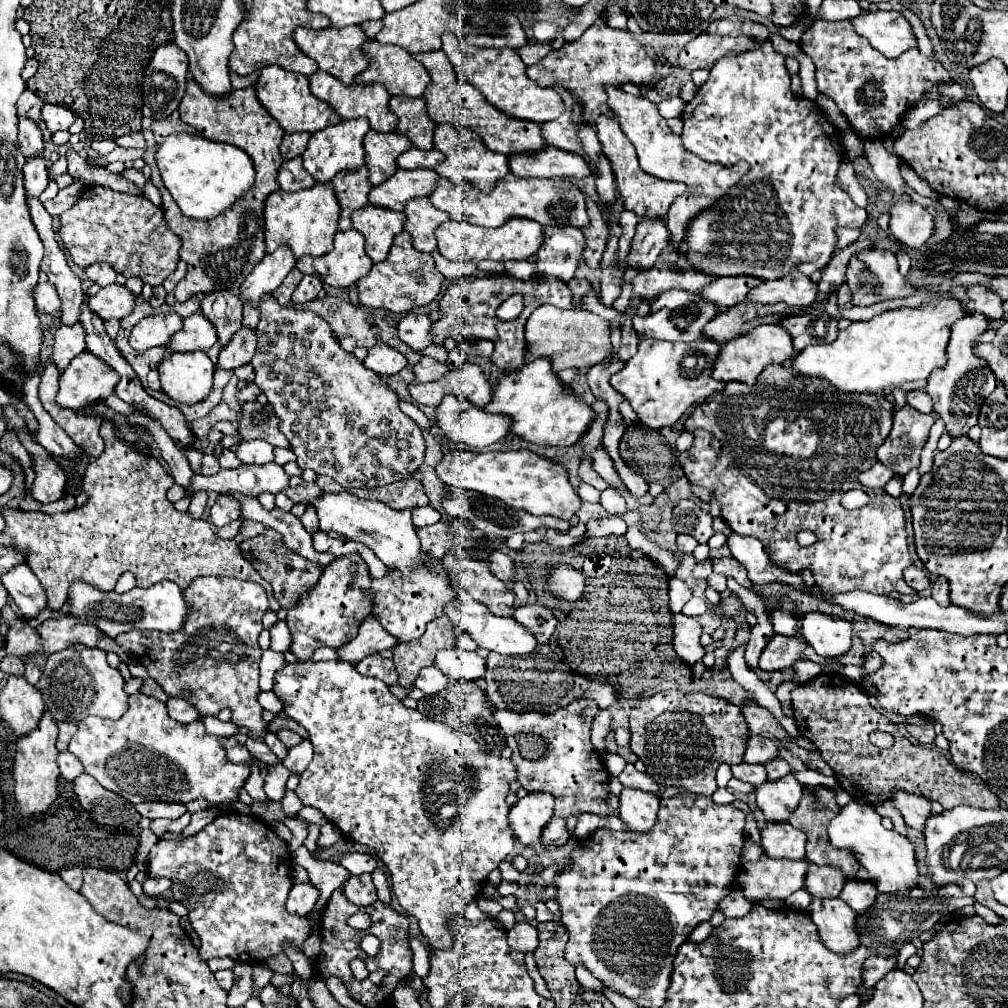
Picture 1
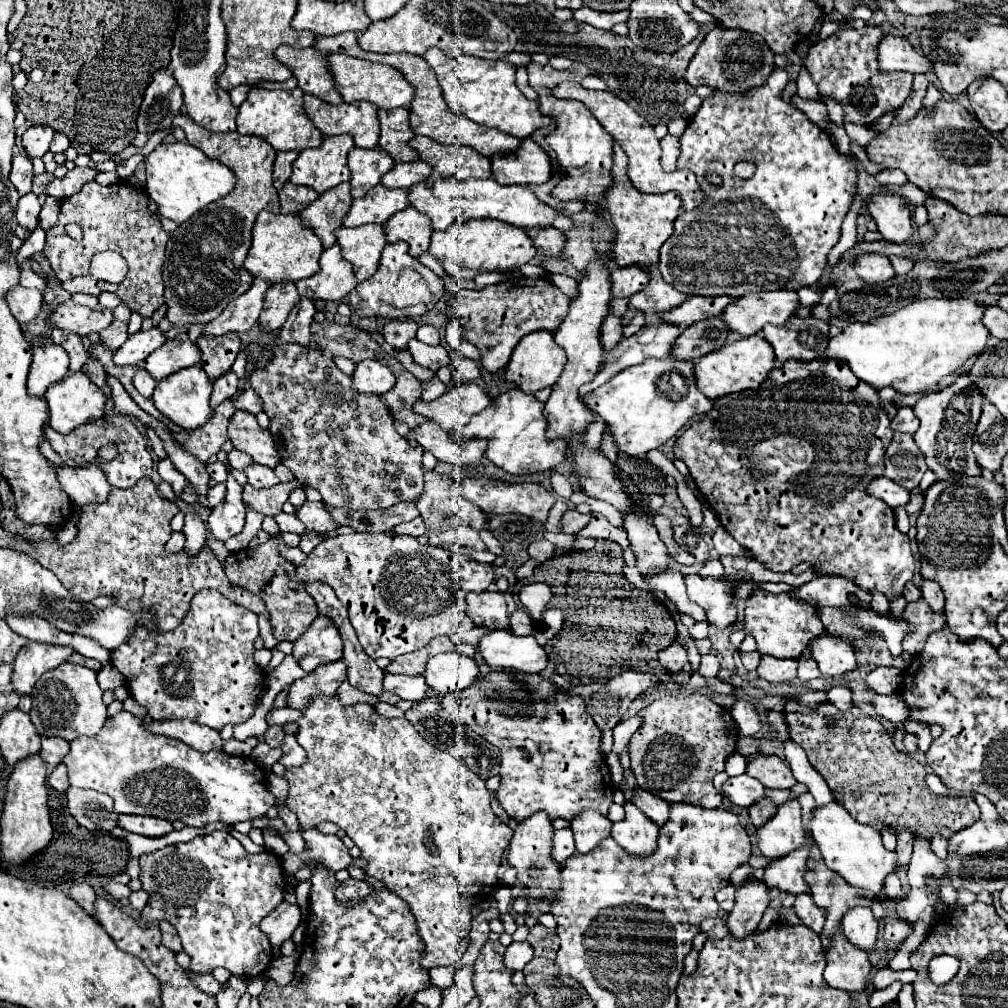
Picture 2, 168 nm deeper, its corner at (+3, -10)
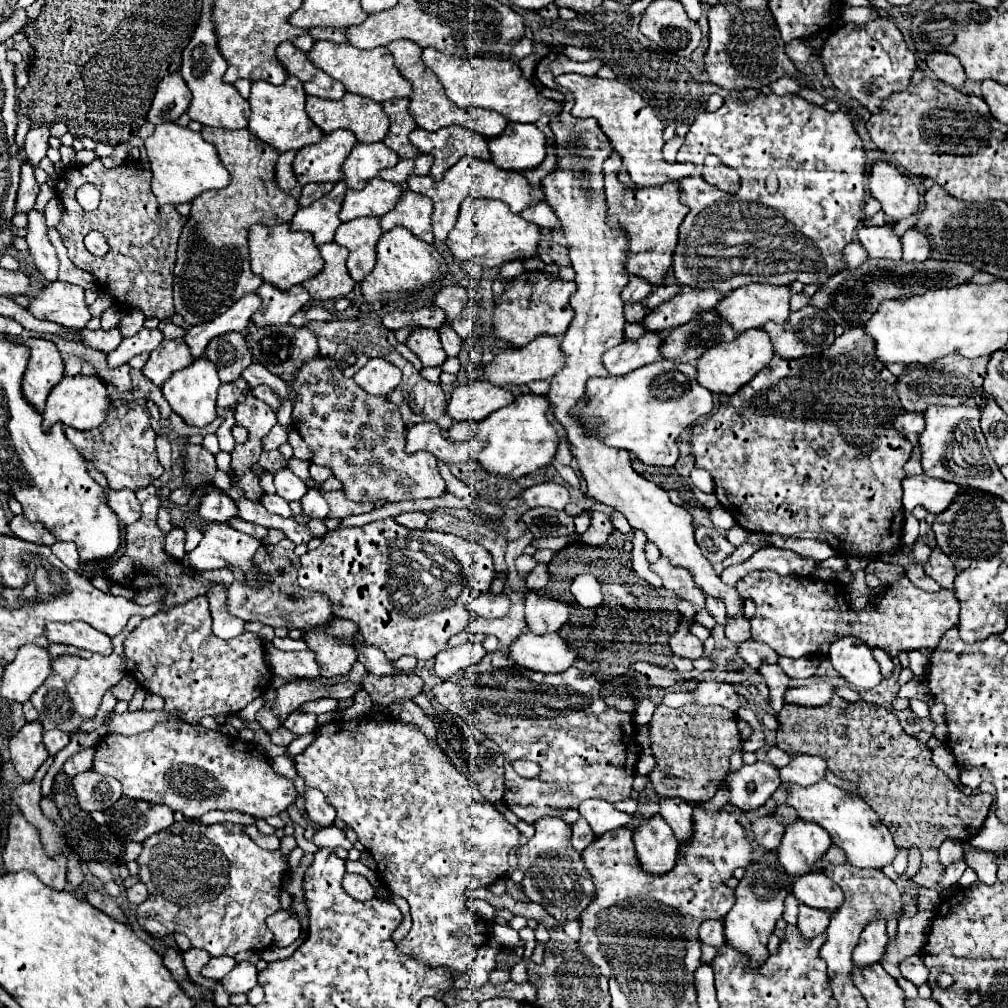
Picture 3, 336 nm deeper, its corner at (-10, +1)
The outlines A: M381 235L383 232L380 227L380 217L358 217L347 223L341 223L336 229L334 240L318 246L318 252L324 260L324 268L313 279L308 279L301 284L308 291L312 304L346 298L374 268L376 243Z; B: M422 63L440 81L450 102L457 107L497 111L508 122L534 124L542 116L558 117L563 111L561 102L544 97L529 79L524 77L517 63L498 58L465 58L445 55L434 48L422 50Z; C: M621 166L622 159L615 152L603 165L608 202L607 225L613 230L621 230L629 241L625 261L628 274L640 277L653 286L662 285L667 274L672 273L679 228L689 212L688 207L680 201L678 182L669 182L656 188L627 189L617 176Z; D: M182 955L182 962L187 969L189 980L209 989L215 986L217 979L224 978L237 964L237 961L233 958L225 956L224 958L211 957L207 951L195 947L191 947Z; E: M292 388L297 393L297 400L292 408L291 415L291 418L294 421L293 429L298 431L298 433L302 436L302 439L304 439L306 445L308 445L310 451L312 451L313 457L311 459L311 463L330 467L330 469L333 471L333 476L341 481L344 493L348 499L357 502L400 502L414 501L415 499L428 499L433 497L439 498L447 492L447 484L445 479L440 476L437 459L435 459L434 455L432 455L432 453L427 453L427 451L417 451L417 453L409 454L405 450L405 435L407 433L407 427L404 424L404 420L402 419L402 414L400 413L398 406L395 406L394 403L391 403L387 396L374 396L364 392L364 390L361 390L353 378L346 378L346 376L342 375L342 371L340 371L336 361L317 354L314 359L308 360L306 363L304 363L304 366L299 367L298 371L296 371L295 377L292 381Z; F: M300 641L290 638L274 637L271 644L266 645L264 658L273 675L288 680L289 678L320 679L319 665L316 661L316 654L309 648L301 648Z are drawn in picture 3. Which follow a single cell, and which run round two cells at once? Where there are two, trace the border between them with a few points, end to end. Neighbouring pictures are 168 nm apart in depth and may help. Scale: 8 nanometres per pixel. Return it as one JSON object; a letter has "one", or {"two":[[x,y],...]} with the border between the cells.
{"A":{"two":[[333,240],[347,250],[345,258],[347,273],[357,283]]},"B":"one","C":"one","D":{"two":[[212,958],[198,970],[206,978],[214,978],[216,980]]},"E":"one","F":{"two":[[270,644],[285,651],[300,649]]}}

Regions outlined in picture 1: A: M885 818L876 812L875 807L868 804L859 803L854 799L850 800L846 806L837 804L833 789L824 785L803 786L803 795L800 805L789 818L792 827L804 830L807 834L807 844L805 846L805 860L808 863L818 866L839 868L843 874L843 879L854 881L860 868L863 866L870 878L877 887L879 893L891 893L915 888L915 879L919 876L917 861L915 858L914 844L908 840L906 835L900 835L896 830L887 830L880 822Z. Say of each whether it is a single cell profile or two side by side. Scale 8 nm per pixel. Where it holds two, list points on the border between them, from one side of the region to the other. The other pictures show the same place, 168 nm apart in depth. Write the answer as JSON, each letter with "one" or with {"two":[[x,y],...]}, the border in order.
{"A":{"two":[[841,807],[826,825],[826,838],[833,847],[848,850],[860,865]]}}

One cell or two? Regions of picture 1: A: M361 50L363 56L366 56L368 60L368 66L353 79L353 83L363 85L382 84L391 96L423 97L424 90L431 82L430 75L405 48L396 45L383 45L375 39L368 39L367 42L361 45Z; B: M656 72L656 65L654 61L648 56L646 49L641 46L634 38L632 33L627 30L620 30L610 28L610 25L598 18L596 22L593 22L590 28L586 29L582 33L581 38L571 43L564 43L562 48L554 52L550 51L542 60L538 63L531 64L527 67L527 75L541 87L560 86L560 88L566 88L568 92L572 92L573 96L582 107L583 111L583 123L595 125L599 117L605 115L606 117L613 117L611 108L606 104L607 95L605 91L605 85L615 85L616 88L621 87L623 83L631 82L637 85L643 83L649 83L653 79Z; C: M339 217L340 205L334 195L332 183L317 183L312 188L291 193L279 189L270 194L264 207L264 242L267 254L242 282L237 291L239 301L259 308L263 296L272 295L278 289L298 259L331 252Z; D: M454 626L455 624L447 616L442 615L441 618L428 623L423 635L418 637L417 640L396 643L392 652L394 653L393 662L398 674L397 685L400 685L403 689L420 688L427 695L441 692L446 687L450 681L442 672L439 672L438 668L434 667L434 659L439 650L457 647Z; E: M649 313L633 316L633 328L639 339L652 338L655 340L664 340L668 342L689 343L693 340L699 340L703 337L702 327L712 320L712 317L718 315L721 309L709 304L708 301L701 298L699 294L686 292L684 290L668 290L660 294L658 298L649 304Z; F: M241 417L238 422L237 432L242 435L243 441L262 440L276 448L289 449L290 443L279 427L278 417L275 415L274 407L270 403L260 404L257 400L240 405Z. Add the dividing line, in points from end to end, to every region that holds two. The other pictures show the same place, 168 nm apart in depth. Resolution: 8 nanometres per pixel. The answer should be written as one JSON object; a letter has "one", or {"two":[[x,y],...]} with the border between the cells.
{"A":"one","B":"one","C":{"two":[[267,253],[274,251],[280,246],[284,246],[297,260]]},"D":{"two":[[433,665],[425,666],[417,674],[412,682],[413,686]]},"E":"one","F":"one"}

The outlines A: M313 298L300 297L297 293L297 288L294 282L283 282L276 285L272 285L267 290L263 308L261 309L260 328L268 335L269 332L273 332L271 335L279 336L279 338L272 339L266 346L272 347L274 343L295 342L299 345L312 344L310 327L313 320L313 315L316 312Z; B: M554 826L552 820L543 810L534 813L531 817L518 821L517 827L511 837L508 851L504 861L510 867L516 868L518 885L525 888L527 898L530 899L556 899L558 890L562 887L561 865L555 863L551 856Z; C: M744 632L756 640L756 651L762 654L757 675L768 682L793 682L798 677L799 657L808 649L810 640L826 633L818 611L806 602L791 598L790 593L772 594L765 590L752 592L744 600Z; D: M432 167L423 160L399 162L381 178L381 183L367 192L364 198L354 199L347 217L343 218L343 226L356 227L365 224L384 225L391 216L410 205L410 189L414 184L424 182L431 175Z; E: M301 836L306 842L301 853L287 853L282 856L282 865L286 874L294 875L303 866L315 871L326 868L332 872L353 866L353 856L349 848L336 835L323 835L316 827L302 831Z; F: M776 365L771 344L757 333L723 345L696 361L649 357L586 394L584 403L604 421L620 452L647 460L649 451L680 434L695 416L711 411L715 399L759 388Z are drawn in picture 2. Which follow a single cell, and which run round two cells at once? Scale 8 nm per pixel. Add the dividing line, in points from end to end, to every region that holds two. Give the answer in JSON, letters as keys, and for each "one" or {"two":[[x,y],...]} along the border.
{"A":{"two":[[300,297],[289,310],[285,321],[276,333]]},"B":"one","C":{"two":[[762,655],[770,654],[775,657],[798,658]]},"D":{"two":[[379,183],[388,187],[406,187],[409,189]]},"E":"one","F":{"two":[[694,361],[693,370],[698,389],[713,401]]}}

